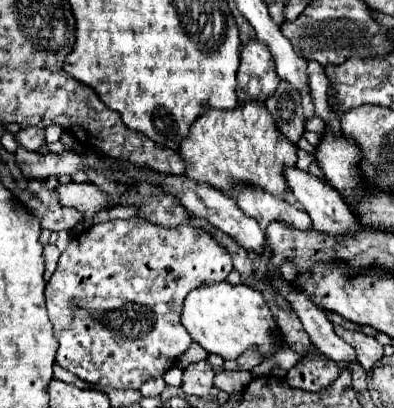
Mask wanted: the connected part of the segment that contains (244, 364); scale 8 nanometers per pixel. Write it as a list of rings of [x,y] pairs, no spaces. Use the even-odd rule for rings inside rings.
[[[244,352],[240,358],[236,358],[232,362],[224,362],[224,370],[252,370],[266,358],[268,356],[258,356],[256,352]]]

